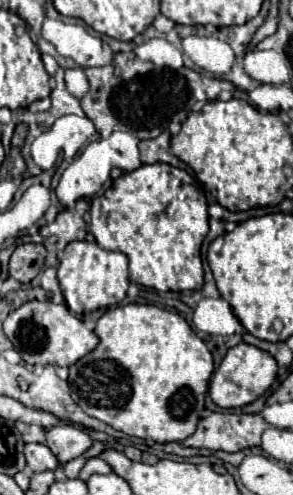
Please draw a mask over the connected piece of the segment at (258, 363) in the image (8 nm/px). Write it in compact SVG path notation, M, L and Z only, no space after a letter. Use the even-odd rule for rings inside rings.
M238 344L234 348L228 350L226 358L222 360L222 364L216 368L212 380L210 380L210 398L214 400L216 406L220 408L240 408L246 406L254 400L258 400L274 382L276 378L276 360L268 354L258 350L256 346L250 344Z

